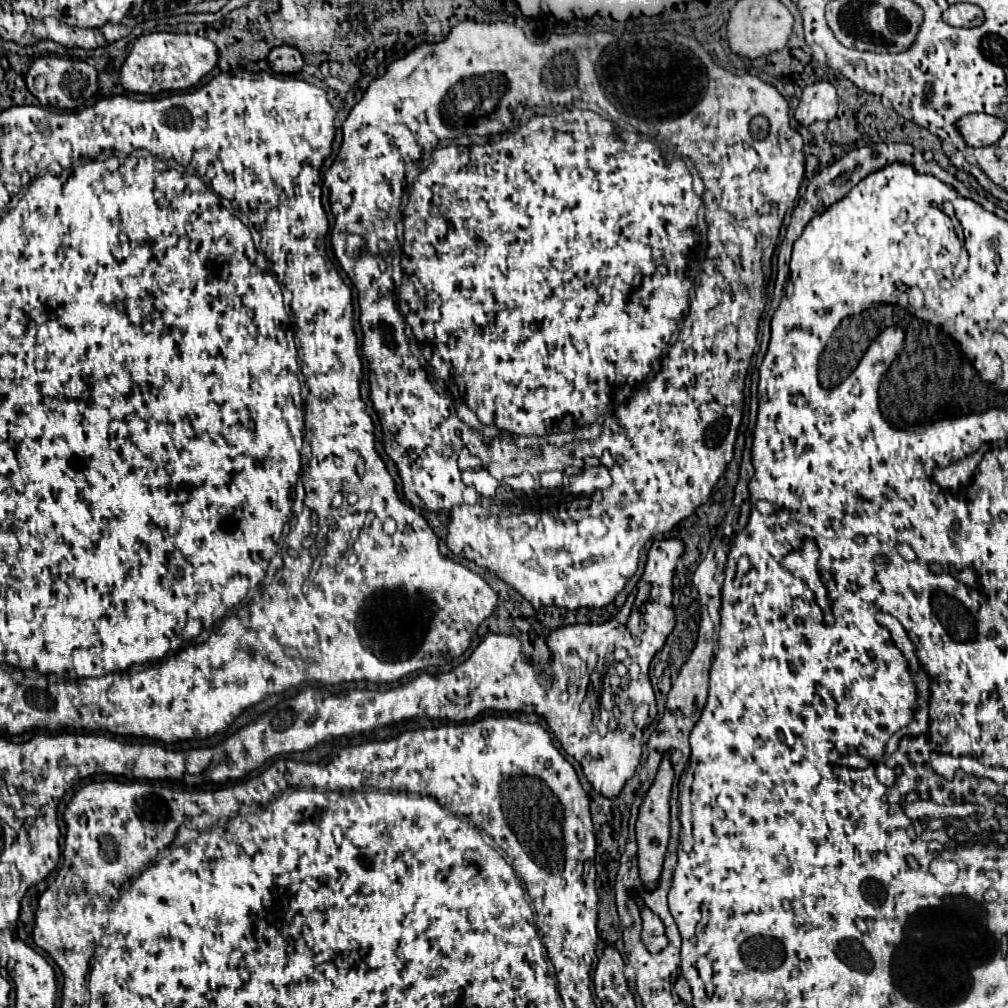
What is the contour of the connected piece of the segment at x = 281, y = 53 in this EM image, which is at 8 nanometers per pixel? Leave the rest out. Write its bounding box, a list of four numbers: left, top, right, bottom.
[267,45,303,75]

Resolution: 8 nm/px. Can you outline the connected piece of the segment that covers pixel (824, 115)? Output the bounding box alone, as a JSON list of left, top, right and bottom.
[795,81,837,125]

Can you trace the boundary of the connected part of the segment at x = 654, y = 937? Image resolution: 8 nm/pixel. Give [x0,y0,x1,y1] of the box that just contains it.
[641,907,667,955]

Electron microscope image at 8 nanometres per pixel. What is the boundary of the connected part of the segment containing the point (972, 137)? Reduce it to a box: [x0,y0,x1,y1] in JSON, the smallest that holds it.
[957,113,1007,147]

